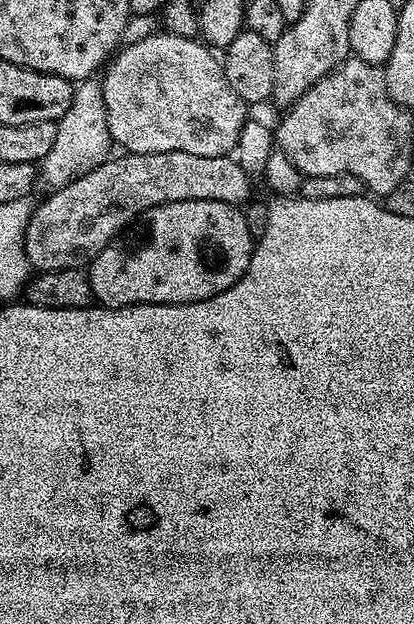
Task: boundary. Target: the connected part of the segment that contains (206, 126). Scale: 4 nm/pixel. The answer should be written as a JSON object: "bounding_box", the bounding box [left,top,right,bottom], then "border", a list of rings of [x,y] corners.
{"bounding_box":[100,30,248,155],"border":[[[159,30],[155,36],[142,36],[128,44],[105,65],[100,76],[104,90],[104,110],[108,110],[111,141],[117,147],[119,144],[122,147],[119,149],[126,152],[231,155],[240,138],[241,128],[247,122],[248,105],[234,93],[232,86],[228,86],[221,59],[201,39],[177,36],[176,33],[165,30]]]}

